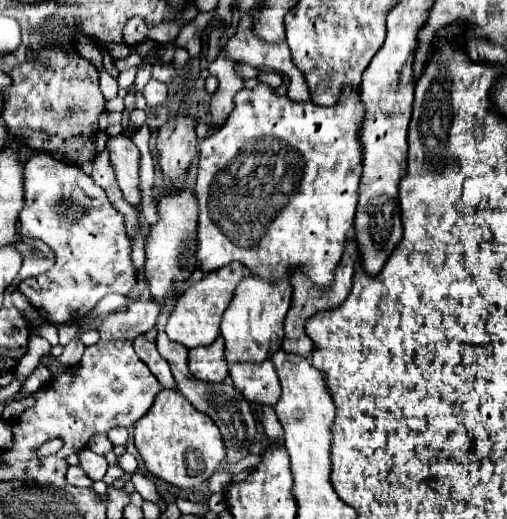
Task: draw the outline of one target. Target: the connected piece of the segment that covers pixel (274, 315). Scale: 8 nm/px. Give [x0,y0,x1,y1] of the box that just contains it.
[222,276,292,362]

